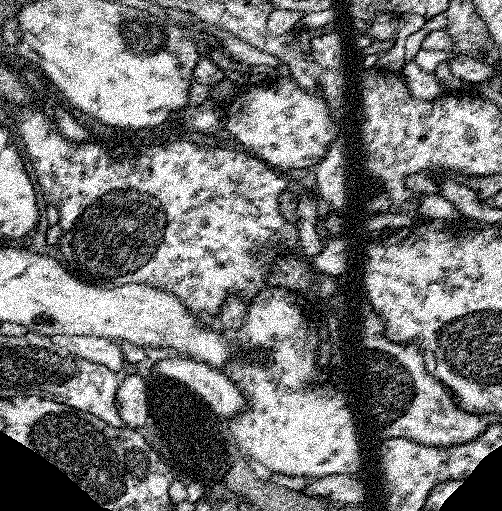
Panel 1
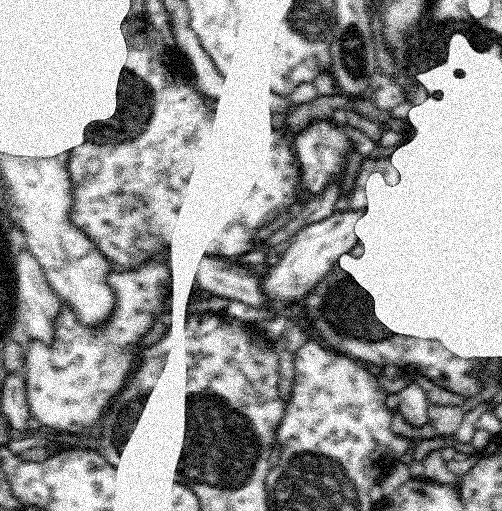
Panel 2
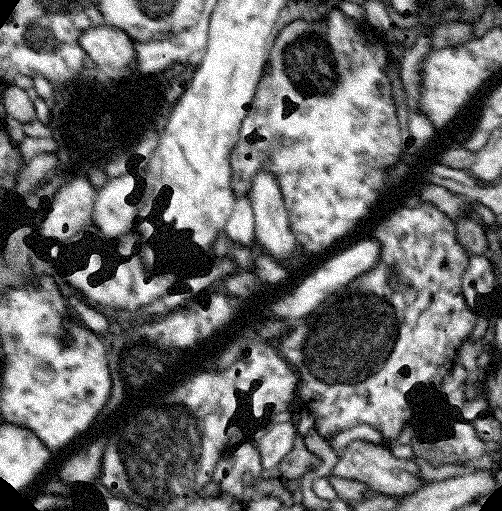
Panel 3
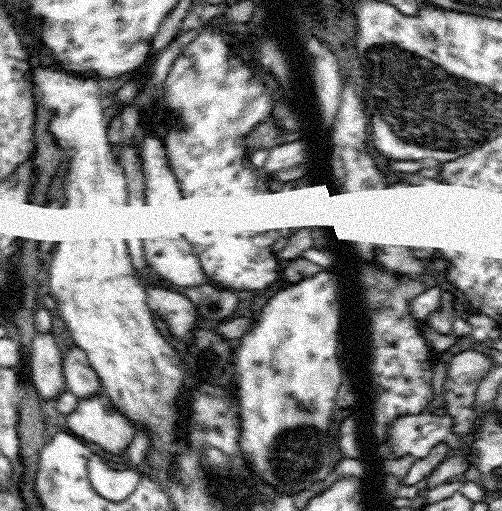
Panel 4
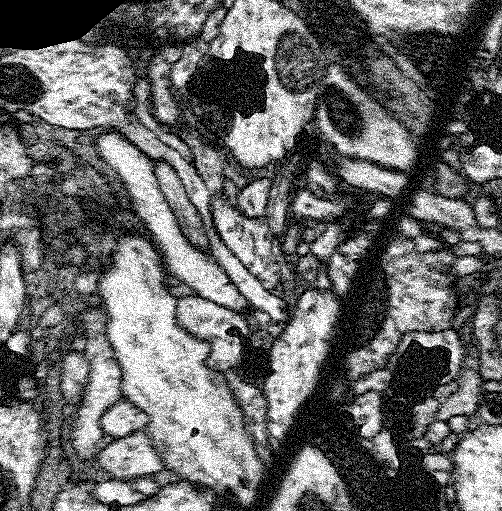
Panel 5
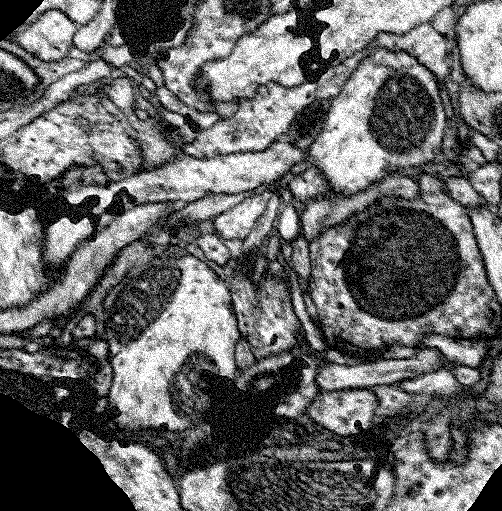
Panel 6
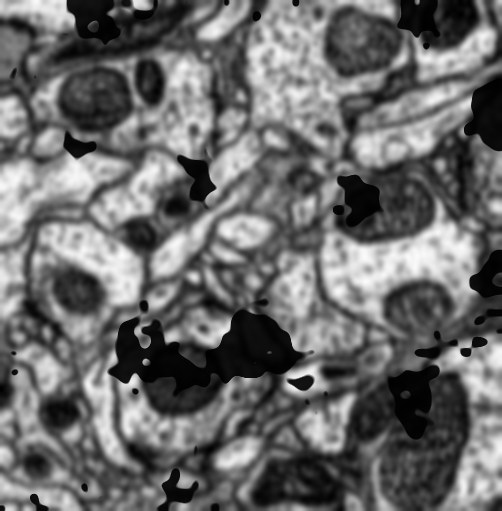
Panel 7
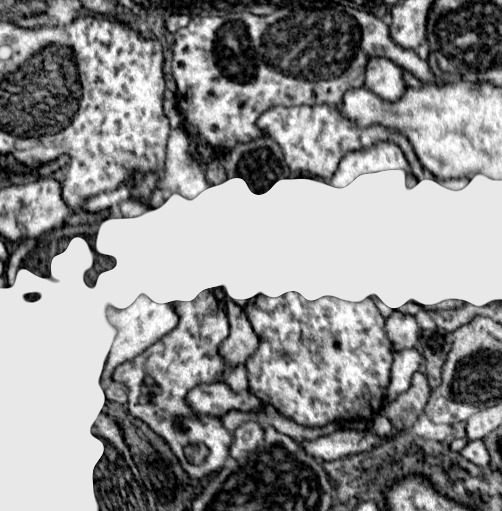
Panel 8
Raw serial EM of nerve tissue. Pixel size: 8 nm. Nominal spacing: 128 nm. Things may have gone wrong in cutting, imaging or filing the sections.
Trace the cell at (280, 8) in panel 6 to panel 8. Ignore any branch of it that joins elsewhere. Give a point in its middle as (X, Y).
(384, 78)

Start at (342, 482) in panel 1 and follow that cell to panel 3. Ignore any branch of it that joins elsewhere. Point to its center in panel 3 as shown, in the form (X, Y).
(73, 206)

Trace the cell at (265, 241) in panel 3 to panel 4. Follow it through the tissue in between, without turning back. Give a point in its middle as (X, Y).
(167, 252)

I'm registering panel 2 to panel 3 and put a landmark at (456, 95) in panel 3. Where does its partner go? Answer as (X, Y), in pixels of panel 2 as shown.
(225, 26)

